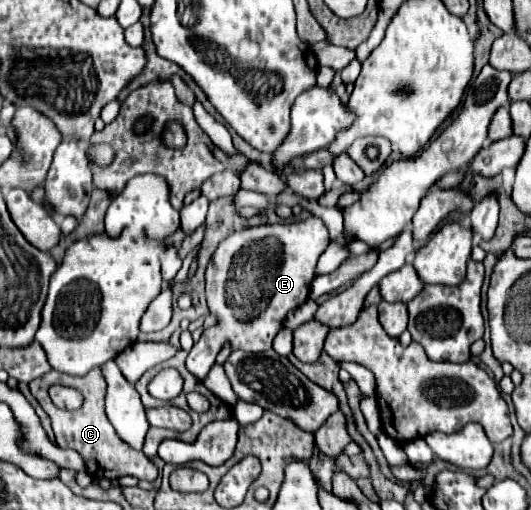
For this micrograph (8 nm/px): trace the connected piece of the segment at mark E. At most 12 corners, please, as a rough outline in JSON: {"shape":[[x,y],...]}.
{"shape":[[319,217],[221,241],[205,273],[217,327],[187,355],[203,379],[225,341],[271,349],[307,301]]}

